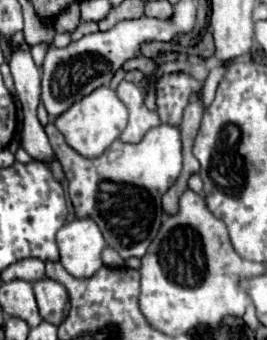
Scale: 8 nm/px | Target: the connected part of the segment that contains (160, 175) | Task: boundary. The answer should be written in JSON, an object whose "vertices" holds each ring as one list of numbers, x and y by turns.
{"vertices":[[52,123,44,129,68,179,68,195,76,219,92,217,92,221,100,225,106,245,116,249,122,259,142,257,160,227,160,199,178,179,182,169,180,129,162,123,152,127,140,143,124,143,116,139,100,157,94,159,82,157,68,147,62,133]]}

